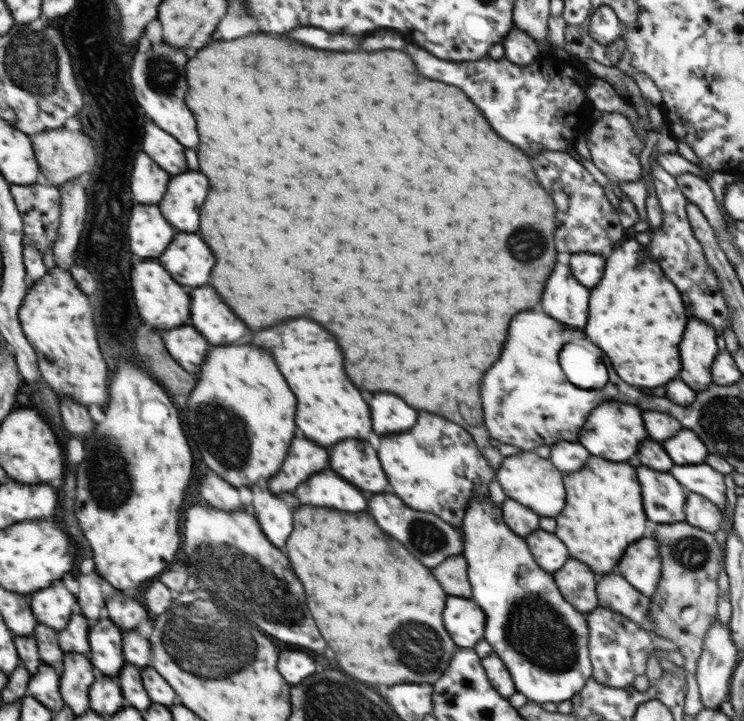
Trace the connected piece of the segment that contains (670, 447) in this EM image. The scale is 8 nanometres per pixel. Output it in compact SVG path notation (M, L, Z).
M692 430L678 432L674 440L666 440L662 446L674 464L702 464L708 456L706 446Z

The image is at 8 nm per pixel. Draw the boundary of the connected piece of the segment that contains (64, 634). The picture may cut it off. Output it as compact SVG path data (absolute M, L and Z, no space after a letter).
M80 609L74 612L68 628L59 631L61 645L66 654L77 652L91 656L91 627L90 619Z

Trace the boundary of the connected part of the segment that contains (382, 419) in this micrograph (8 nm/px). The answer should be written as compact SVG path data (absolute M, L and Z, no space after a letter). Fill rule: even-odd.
M386 392L374 394L370 398L370 408L374 408L374 432L378 436L410 430L418 418L416 410L402 398Z

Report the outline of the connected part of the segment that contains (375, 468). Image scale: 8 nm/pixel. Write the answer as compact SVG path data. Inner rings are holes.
M344 440L334 446L334 464L330 468L366 492L382 492L388 488L376 450L366 440Z

